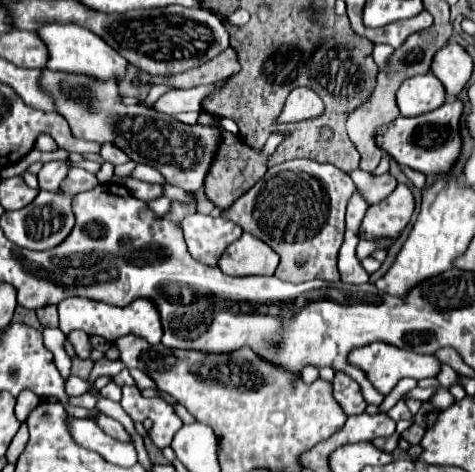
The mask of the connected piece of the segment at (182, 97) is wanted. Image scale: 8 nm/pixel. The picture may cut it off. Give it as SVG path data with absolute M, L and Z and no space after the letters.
M213 84L189 88L189 90L171 90L155 102L155 110L171 114L171 116L175 116L179 112L199 112L201 100L209 94L211 88L213 88Z

